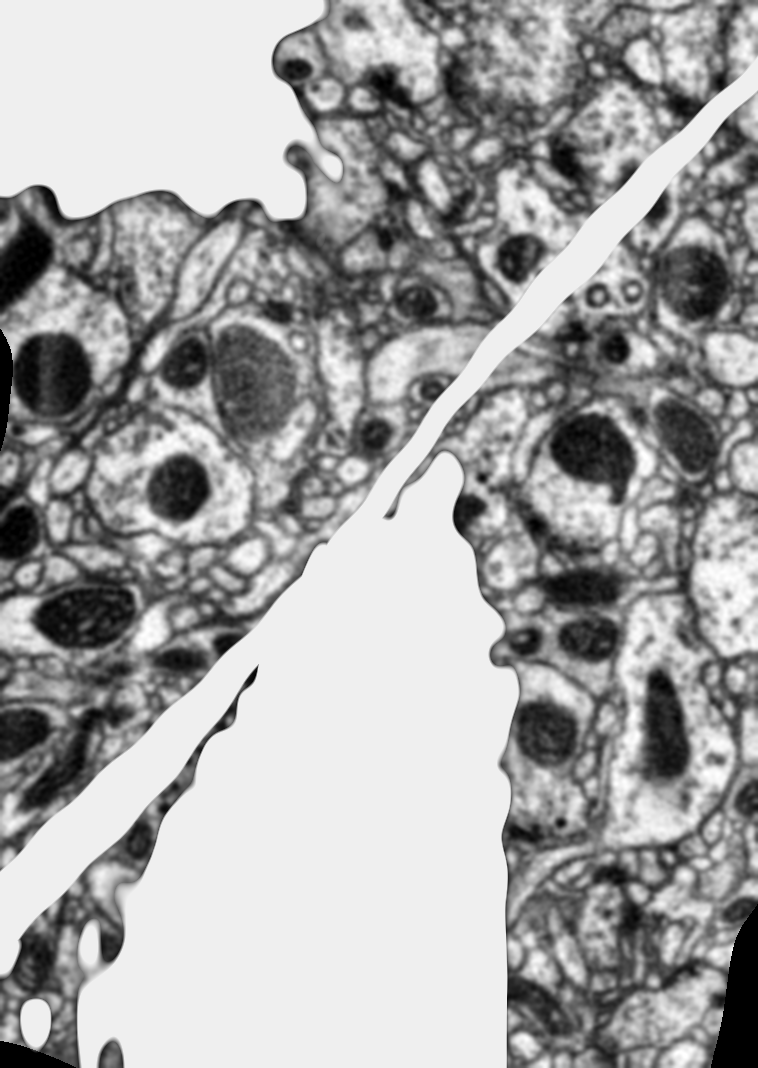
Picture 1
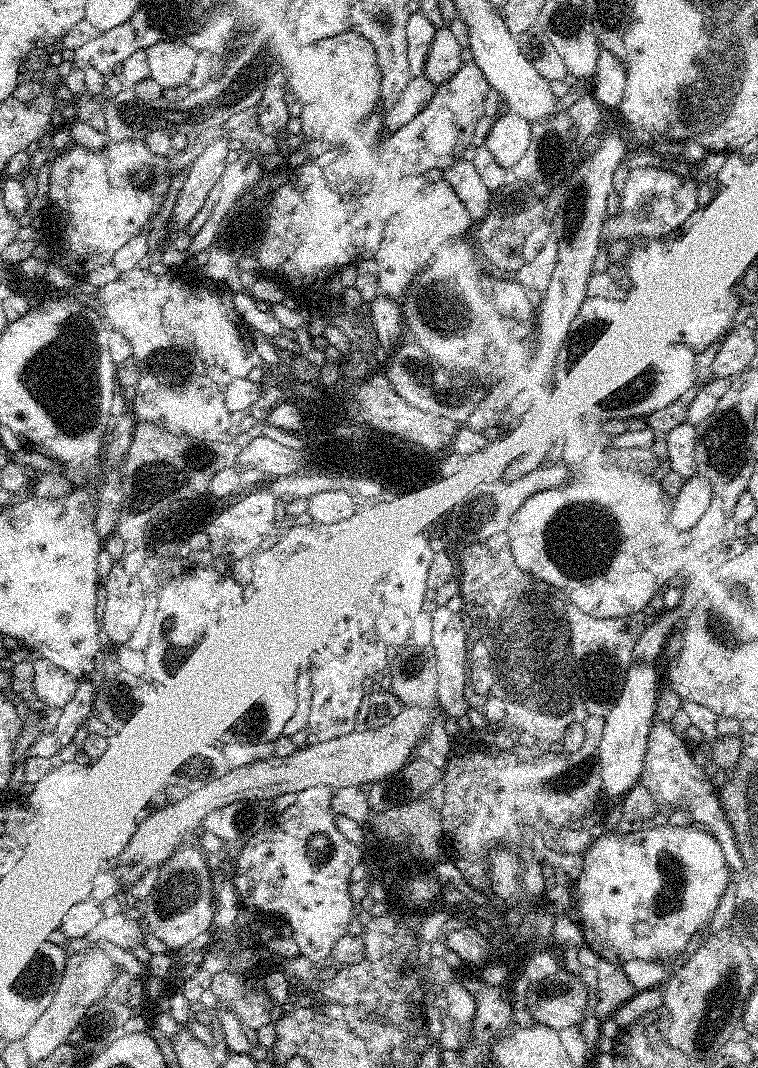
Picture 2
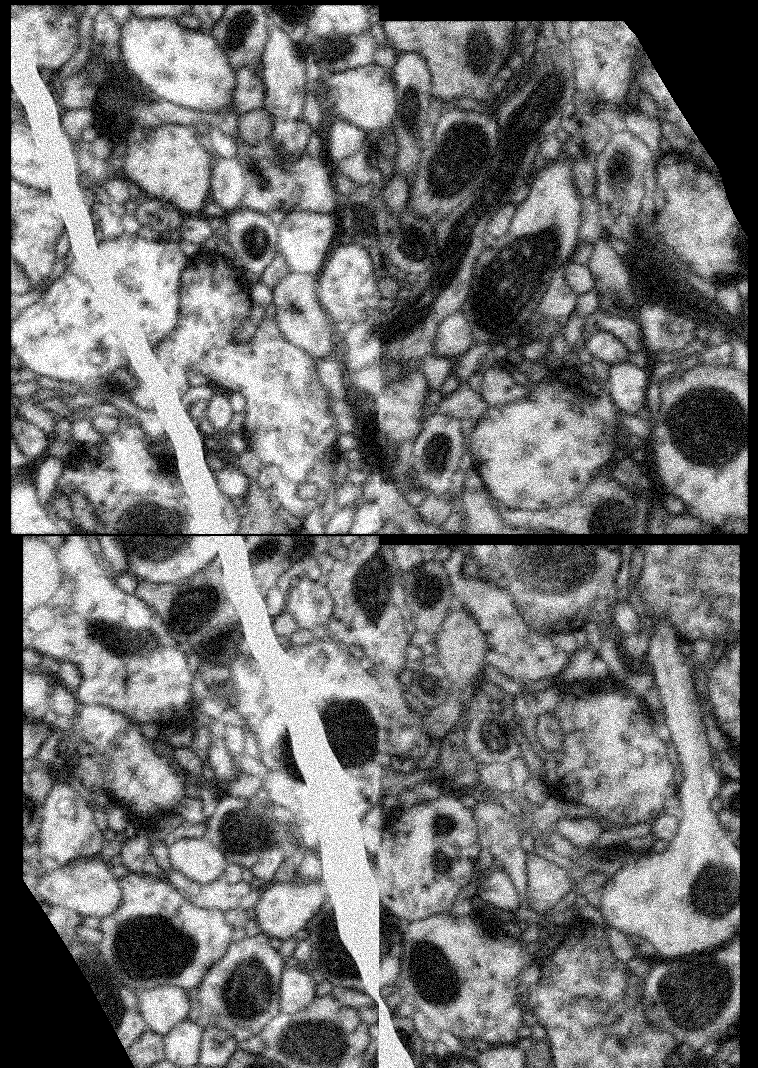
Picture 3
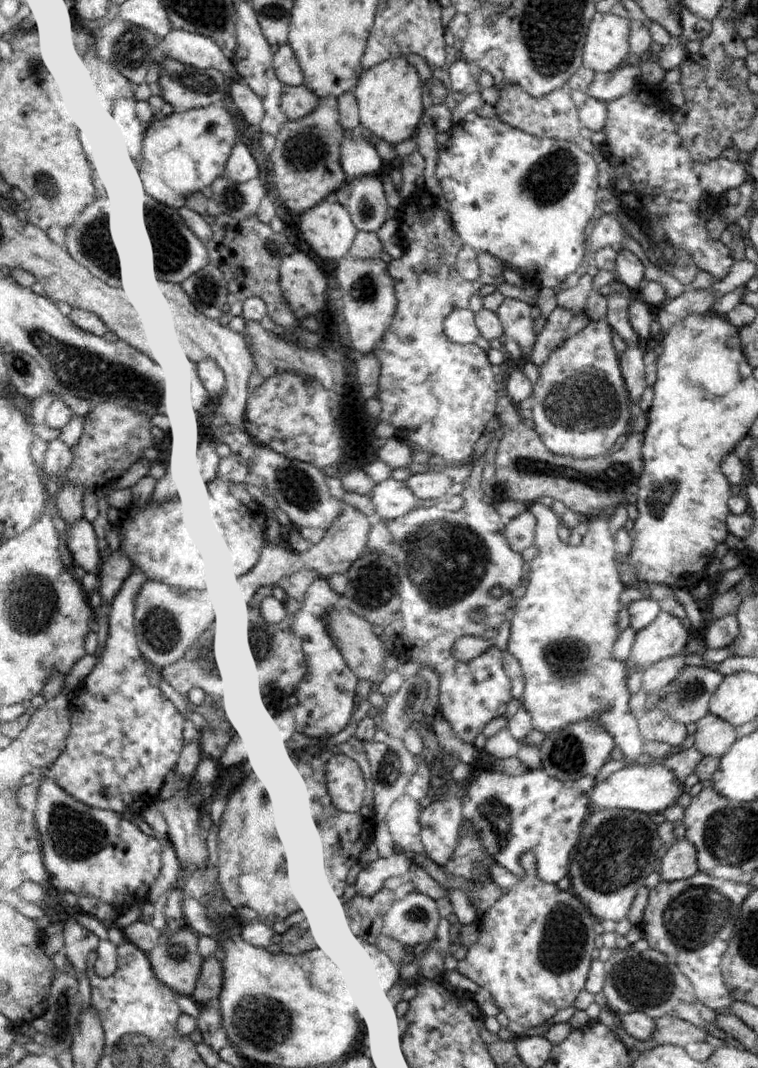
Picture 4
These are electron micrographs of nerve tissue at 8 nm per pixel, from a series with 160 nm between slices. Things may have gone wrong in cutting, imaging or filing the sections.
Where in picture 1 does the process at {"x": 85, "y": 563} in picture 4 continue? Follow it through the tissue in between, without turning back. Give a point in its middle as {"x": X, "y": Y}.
{"x": 70, "y": 466}

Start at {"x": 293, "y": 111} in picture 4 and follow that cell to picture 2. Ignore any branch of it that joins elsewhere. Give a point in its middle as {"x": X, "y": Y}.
{"x": 419, "y": 92}

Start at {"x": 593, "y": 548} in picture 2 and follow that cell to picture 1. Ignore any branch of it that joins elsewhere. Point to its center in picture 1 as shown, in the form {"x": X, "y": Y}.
{"x": 164, "y": 470}

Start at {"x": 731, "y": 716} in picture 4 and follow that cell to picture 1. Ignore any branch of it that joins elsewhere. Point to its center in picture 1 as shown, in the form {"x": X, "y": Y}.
{"x": 749, "y": 471}

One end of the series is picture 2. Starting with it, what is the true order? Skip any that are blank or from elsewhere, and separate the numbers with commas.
2, 1, 3, 4

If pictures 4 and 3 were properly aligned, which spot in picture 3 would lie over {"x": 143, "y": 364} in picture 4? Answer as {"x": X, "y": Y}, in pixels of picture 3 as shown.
{"x": 482, "y": 282}

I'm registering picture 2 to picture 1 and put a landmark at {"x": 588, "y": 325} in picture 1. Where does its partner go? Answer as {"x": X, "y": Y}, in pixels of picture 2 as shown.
{"x": 265, "y": 820}

